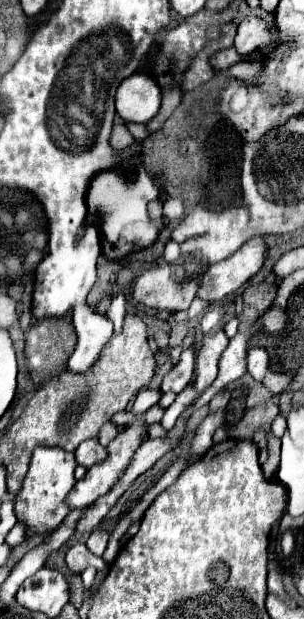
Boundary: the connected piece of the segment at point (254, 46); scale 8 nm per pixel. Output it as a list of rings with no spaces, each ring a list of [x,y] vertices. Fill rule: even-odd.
[[[246,17],[240,27],[238,27],[238,35],[234,39],[234,47],[238,49],[238,53],[242,53],[244,57],[248,57],[254,51],[260,51],[264,47],[272,45],[272,31],[270,27],[260,19],[260,17]]]

